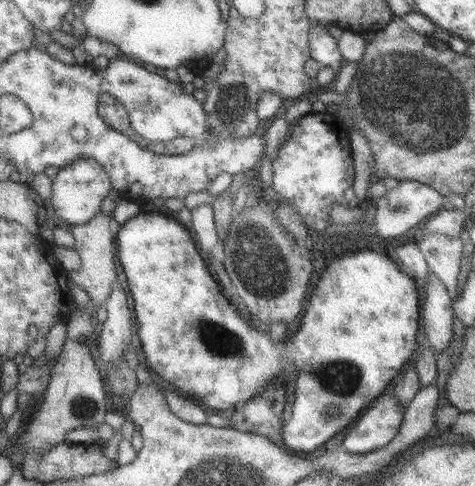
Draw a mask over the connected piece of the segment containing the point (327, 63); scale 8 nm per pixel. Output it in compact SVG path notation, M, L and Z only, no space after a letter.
M310 24L308 49L310 50L310 58L317 61L317 64L325 68L337 66L343 63L341 54L337 48L337 41L329 34L328 28L324 25Z

